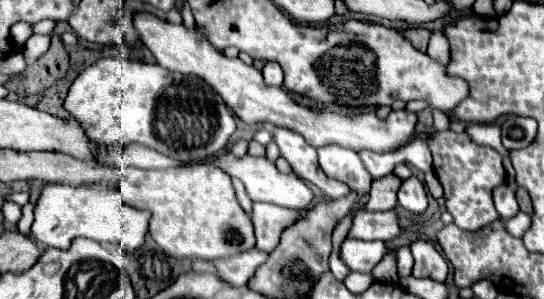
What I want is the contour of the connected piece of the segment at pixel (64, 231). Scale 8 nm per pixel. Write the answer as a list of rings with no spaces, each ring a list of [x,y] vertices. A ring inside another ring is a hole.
[[[48,183],[38,197],[34,207],[34,223],[30,227],[32,237],[42,247],[68,249],[74,237],[88,237],[100,243],[122,243],[126,251],[134,251],[144,243],[150,213],[144,209],[136,209],[124,203],[116,187],[104,187],[98,183],[92,185],[64,185],[64,183]]]

